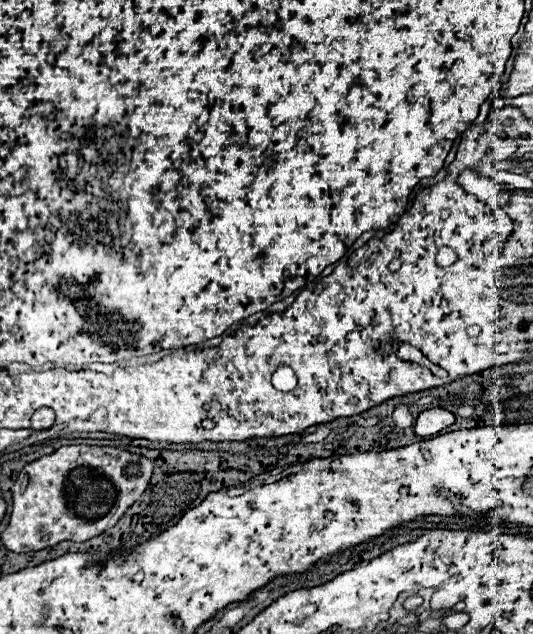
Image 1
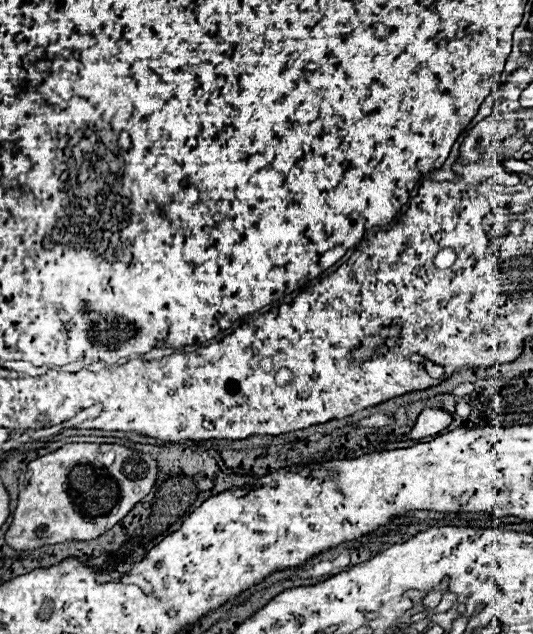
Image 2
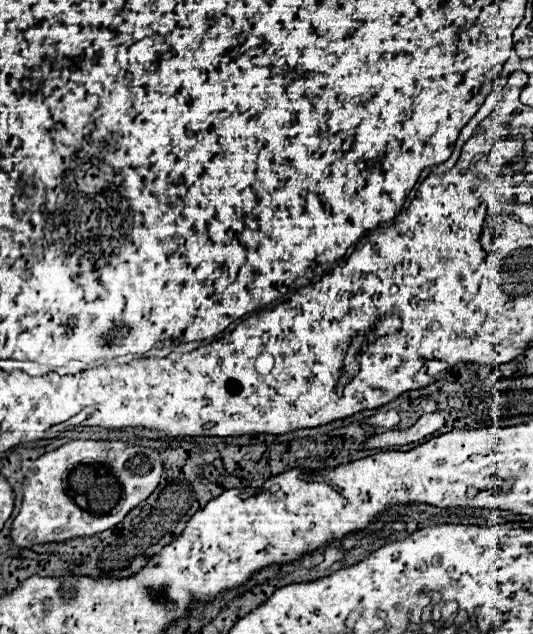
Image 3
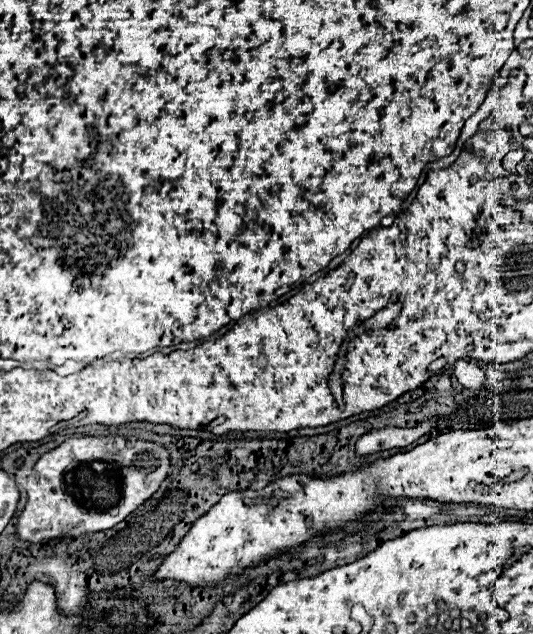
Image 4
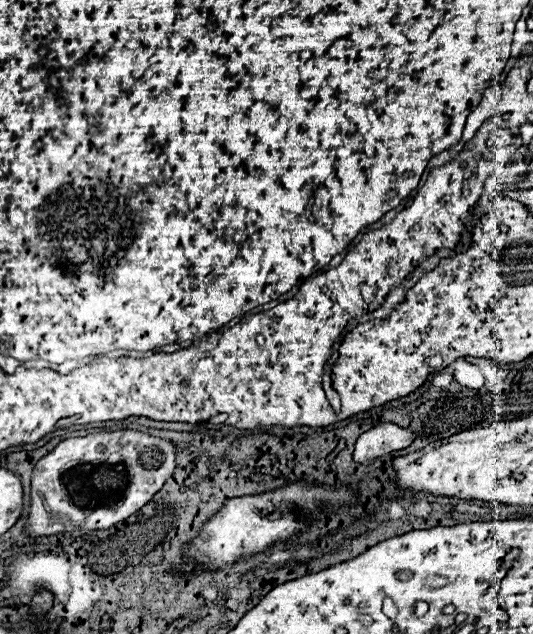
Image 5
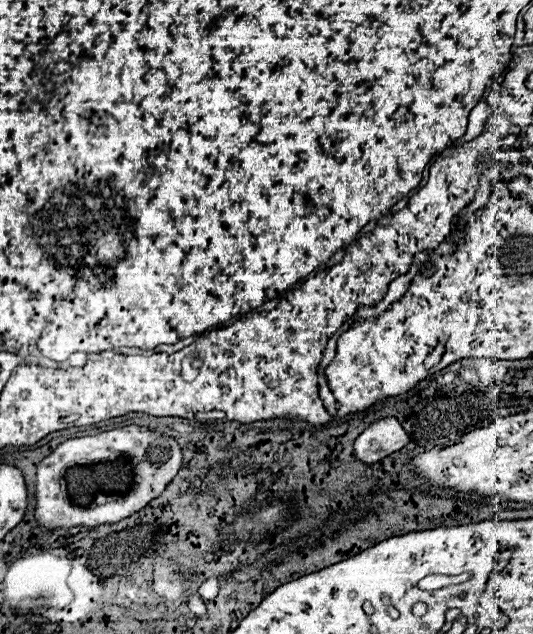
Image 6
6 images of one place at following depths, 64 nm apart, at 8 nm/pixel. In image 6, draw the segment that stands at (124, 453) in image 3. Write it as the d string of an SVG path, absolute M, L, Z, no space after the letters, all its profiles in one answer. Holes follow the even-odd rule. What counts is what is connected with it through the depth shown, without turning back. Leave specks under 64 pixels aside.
M138 426L70 438L38 464L34 518L44 530L116 524L158 498L180 464L182 450L174 438Z

